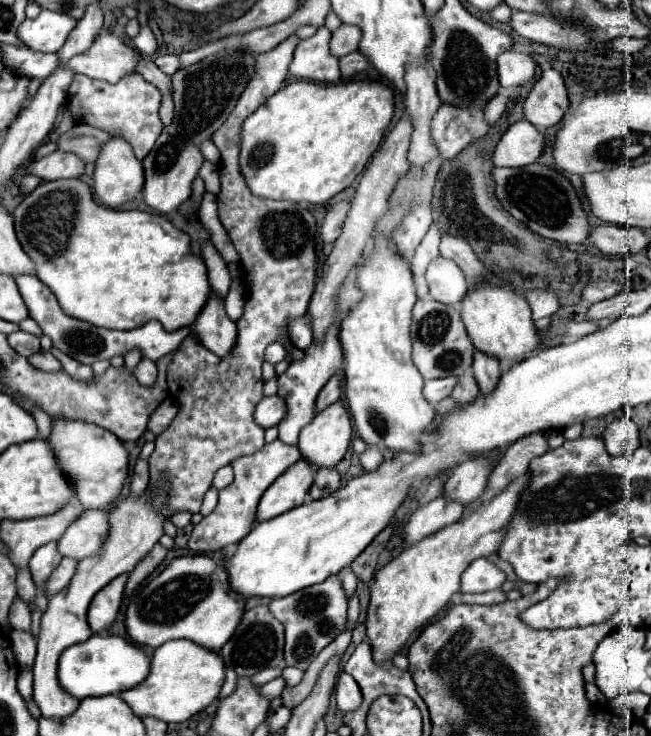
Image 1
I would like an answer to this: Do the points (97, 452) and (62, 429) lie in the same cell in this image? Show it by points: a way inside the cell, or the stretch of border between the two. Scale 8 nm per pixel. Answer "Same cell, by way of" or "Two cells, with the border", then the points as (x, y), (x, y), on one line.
Same cell, by way of (76, 443)

